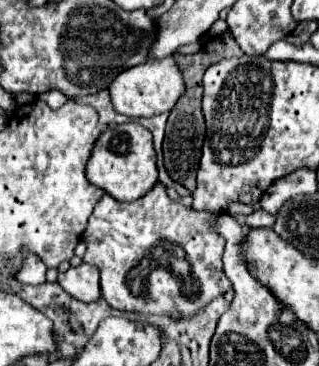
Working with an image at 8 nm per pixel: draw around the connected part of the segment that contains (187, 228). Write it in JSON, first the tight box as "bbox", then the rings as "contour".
{"bbox":[83,183,231,319],"contour":[[[161,183],[133,203],[121,203],[105,193],[93,209],[89,225],[83,233],[87,241],[83,261],[99,267],[101,295],[113,309],[143,315],[169,315],[171,319],[191,319],[215,297],[225,295],[231,289],[231,281],[227,279],[221,261],[225,239],[221,239],[209,225],[215,217],[217,215],[205,215],[205,211],[193,211],[171,201],[165,195],[165,185]]]}

